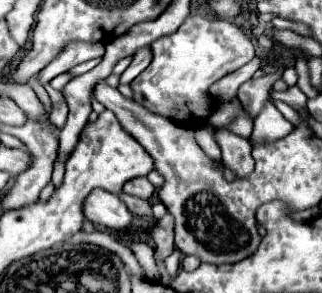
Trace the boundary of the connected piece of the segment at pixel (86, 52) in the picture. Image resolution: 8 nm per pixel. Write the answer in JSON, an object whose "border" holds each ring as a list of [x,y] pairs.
{"border":[[[76,41],[72,45],[66,45],[64,51],[60,51],[60,55],[42,69],[40,73],[40,83],[46,85],[50,83],[50,79],[54,79],[56,75],[60,73],[66,73],[70,71],[72,67],[84,63],[84,61],[90,61],[90,59],[96,59],[96,57],[102,57],[104,47],[98,43],[86,43],[86,41]]]}

